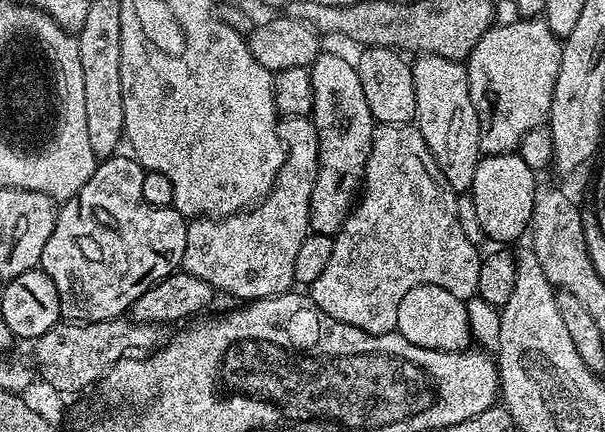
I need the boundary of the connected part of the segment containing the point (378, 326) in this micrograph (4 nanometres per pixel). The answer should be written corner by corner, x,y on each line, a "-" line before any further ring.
397,124
376,125
373,144
369,152
369,160
367,161
365,176
363,177
361,197
358,199
357,205
352,209
351,215
345,220
343,227
333,236
335,239
333,257
329,259
329,265
325,267
325,272
321,272
321,276
317,276
317,280
313,280
313,284
309,287
311,301
317,304
317,308
321,308
321,312
333,316
333,320
341,320
341,324
349,324
353,328
361,328
367,334
390,334
396,329
395,321
397,320
397,312
399,311
401,300
404,299
405,294
409,290
416,288
416,286
438,286
464,302
474,297
478,293
477,283
483,258
480,249
467,239
461,229
457,217
456,200
457,192
445,179
439,166
436,165
435,157
429,152
428,145
425,144
424,137
421,136
418,127
411,124
405,126

